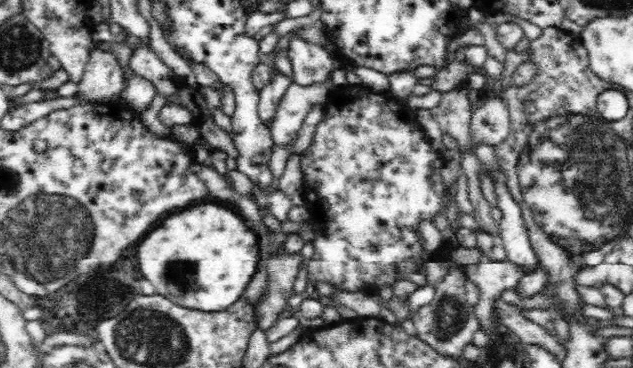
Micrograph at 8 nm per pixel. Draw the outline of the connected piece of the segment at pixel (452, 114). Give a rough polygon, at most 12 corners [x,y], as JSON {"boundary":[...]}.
{"boundary":[[463,82],[442,93],[433,116],[444,133],[471,144],[474,93]]}

